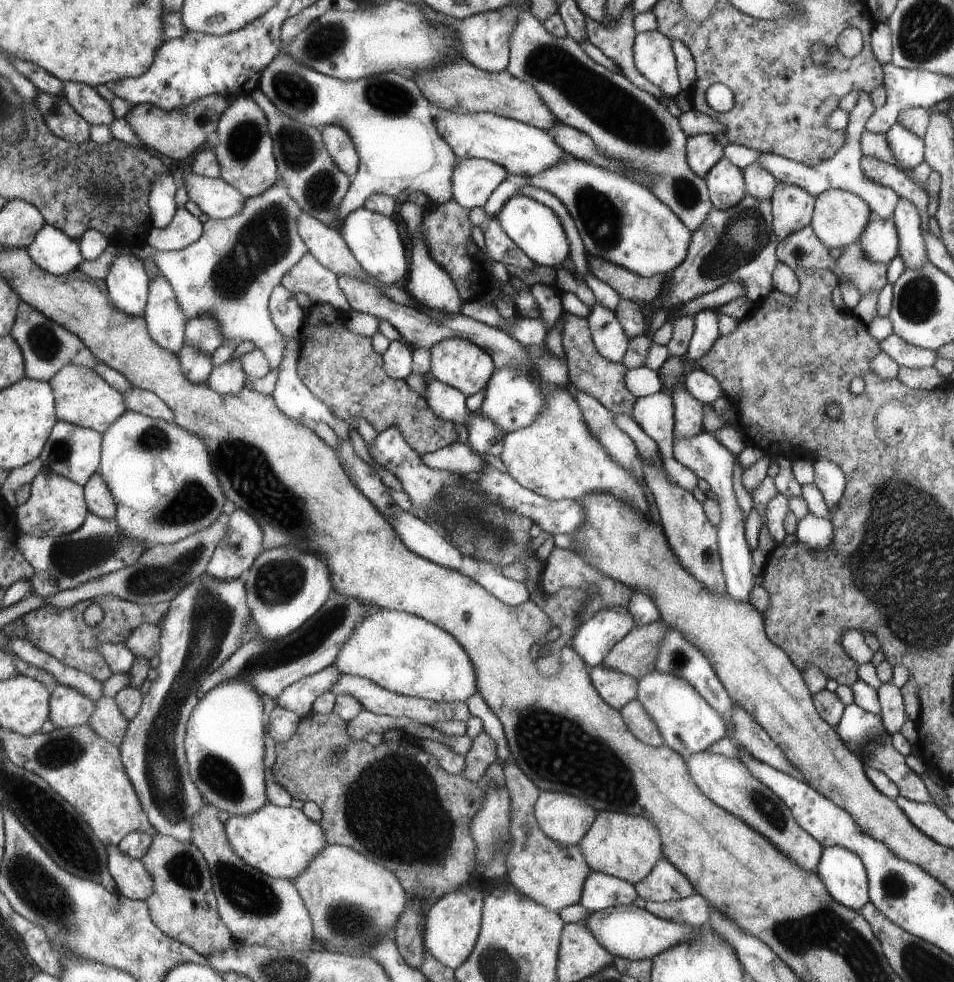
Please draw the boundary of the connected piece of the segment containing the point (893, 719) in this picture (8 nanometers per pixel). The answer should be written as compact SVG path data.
M889 682L882 684L877 692L885 730L892 736L900 732L904 722L907 720L901 688L897 688L892 682Z

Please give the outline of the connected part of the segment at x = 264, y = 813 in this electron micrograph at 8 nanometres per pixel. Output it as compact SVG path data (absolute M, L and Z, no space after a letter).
M268 803L254 813L230 815L224 827L231 847L244 863L268 876L291 881L306 872L327 845L327 834L320 823L306 817L302 809L291 806Z

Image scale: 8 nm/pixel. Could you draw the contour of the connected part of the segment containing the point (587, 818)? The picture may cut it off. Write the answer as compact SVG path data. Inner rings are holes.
M540 791L535 815L543 831L558 843L572 846L590 832L598 811L586 799L558 791Z

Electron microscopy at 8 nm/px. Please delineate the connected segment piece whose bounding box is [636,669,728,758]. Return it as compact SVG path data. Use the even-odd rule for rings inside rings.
M654 669L638 681L636 699L640 699L647 707L648 714L655 719L660 734L663 734L664 745L672 747L684 758L707 750L708 746L714 745L720 738L728 737L727 719L714 710L711 703L687 679Z

